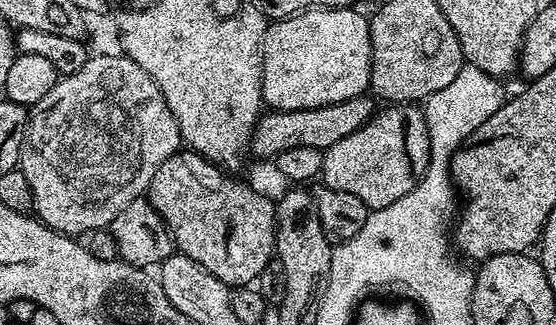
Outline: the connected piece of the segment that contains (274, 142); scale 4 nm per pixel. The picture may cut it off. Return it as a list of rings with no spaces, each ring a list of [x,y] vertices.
[[[368,94],[356,95],[335,105],[323,105],[315,109],[295,109],[294,111],[266,110],[253,127],[253,137],[249,141],[249,151],[257,159],[276,160],[279,153],[287,149],[319,149],[326,151],[335,141],[343,141],[375,113],[374,100]]]

